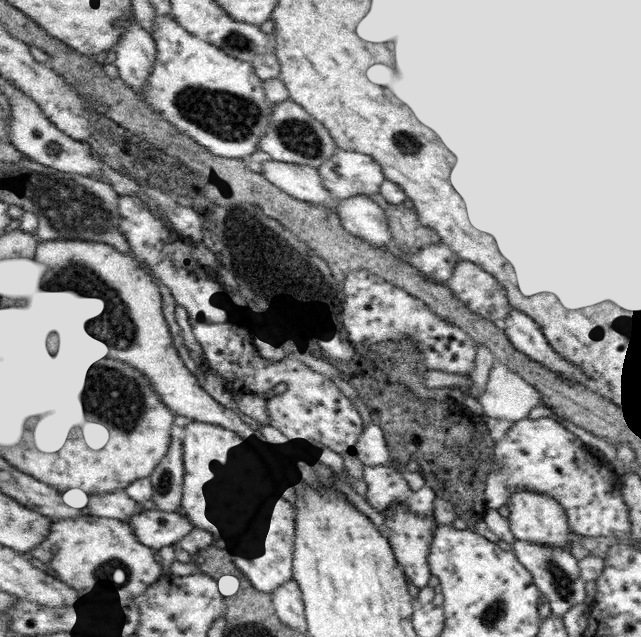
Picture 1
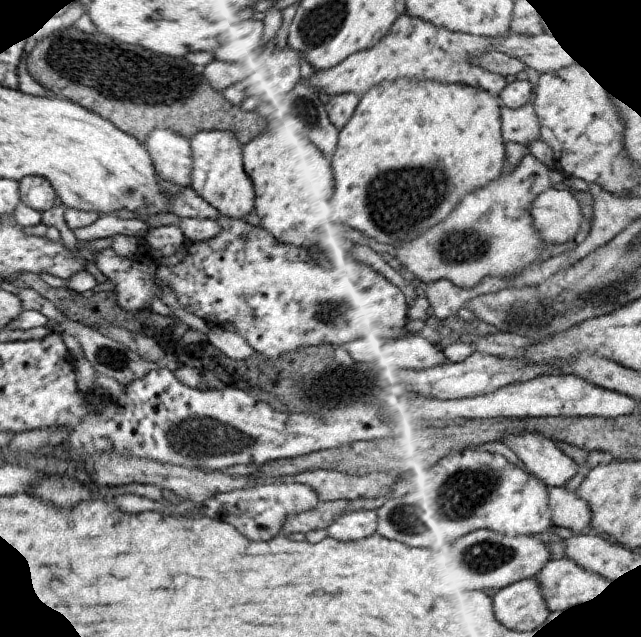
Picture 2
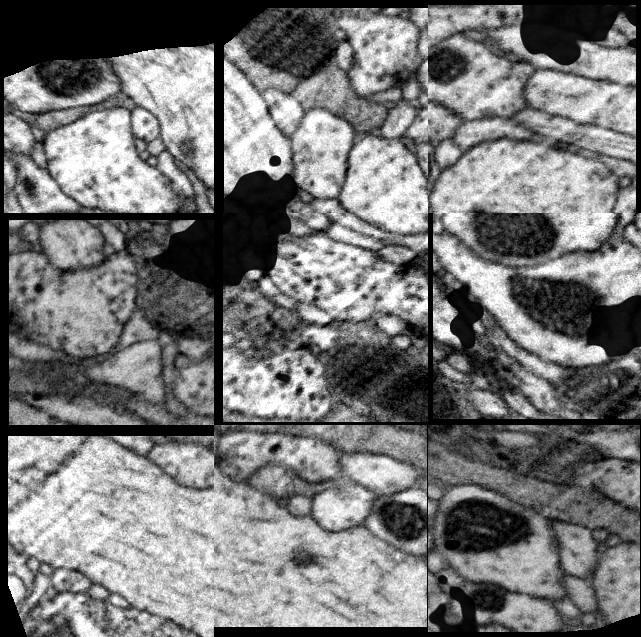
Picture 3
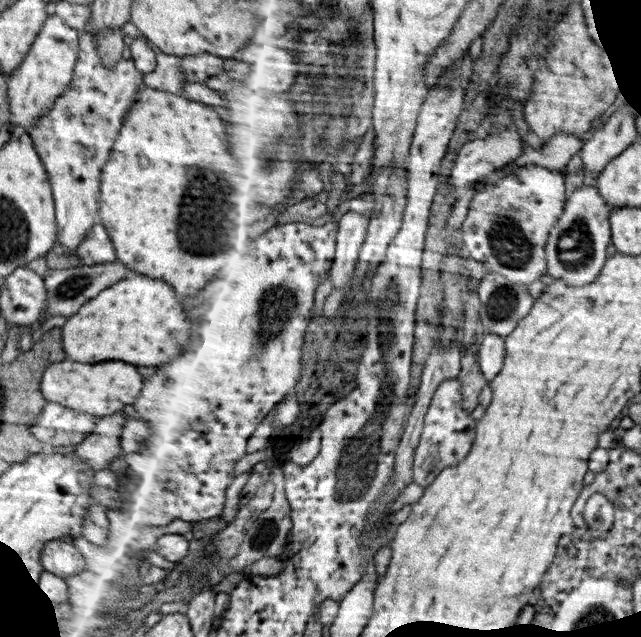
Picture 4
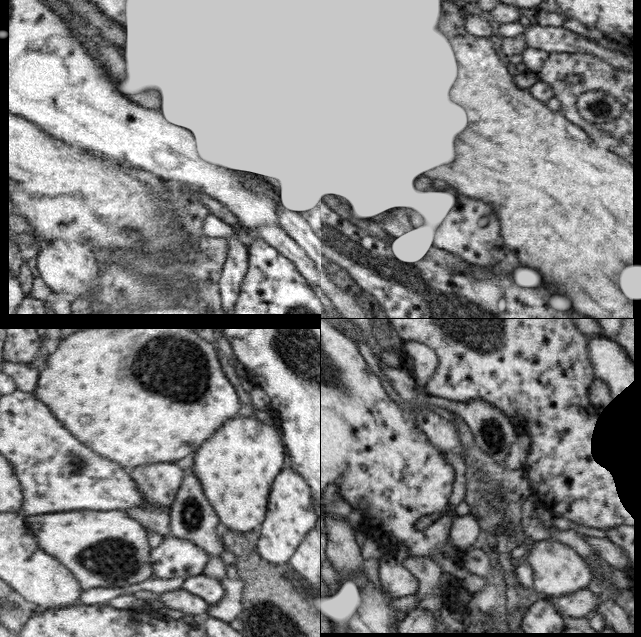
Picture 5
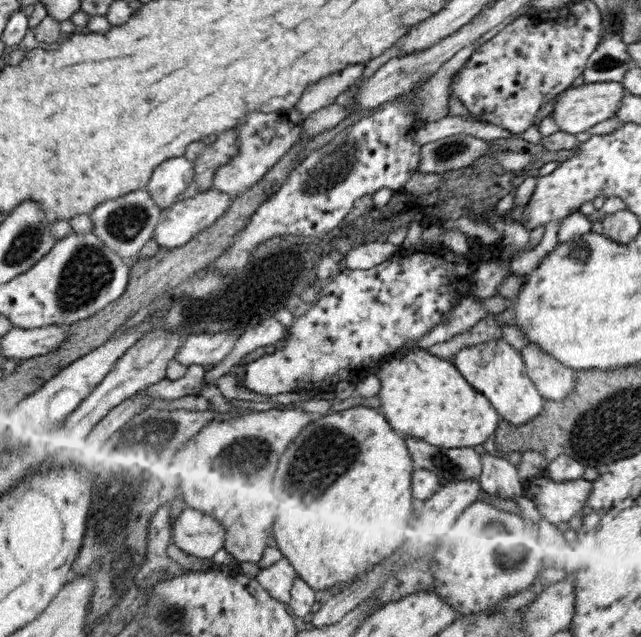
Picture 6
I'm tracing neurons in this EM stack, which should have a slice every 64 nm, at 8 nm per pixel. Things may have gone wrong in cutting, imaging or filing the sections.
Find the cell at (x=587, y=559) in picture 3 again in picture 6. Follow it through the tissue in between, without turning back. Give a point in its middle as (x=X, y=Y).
(x=21, y=343)

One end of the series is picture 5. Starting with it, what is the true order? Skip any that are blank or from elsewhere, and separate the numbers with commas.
5, 4, 2, 6, 3, 1

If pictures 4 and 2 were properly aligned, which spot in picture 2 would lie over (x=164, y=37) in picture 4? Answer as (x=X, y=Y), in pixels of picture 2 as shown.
(x=544, y=107)

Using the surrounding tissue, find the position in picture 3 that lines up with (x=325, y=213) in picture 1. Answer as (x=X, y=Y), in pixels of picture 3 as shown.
(x=361, y=451)

